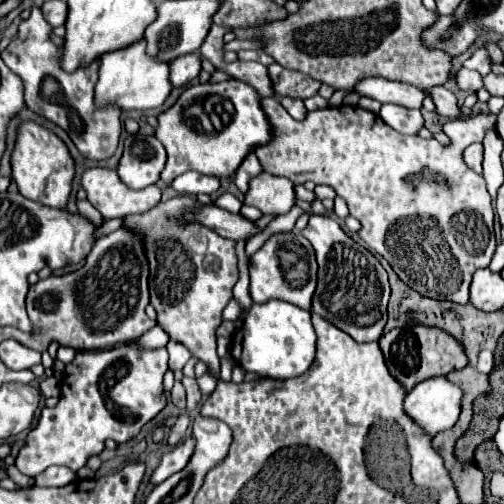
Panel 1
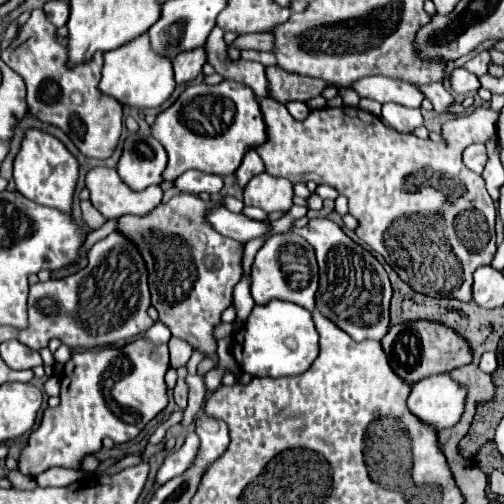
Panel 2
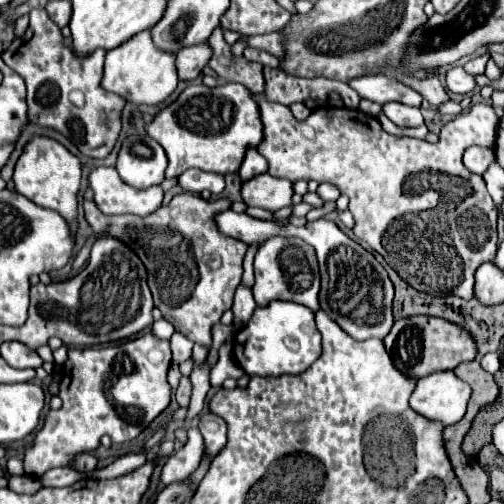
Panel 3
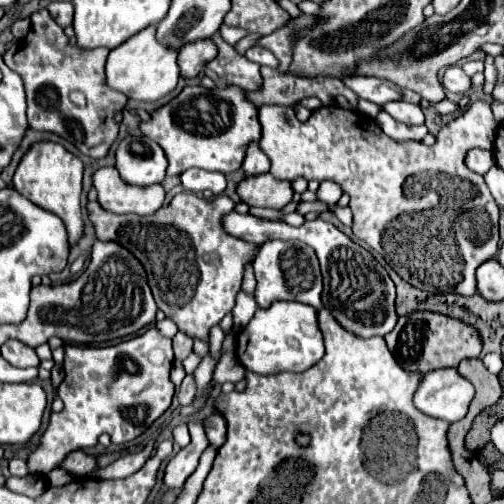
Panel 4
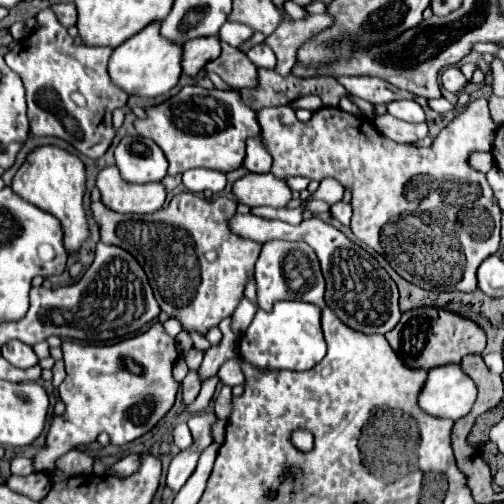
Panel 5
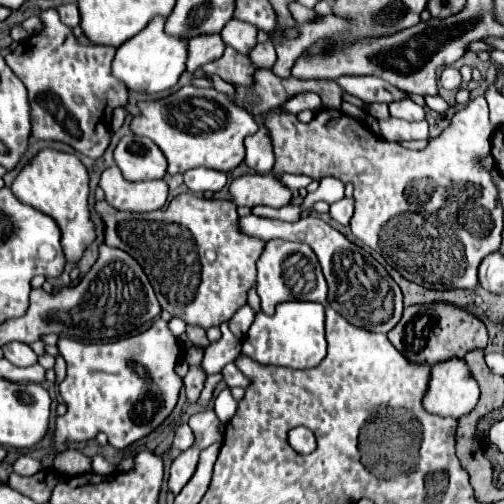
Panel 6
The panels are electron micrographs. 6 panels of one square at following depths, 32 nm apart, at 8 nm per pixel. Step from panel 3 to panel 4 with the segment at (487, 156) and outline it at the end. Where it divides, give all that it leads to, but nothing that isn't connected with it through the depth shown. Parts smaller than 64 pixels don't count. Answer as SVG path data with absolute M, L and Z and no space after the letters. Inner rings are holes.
M479 148L468 151L466 156L466 164L470 170L484 174L492 164L495 164L495 158L492 150L483 150Z

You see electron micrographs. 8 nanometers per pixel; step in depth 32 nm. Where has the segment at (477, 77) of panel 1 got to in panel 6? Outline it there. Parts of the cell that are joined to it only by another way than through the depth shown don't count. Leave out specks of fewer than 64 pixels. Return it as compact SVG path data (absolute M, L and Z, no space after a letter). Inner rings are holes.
M446 66L444 72L442 72L442 76L440 76L440 82L442 82L442 86L446 90L458 90L460 84L462 84L462 74L456 68Z

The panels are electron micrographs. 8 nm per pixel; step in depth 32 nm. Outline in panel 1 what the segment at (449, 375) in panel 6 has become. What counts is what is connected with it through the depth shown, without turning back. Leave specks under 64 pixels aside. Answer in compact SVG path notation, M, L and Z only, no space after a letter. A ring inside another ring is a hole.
M444 376L428 378L418 384L404 400L404 412L428 436L436 436L456 424L460 414L462 390L450 384Z

